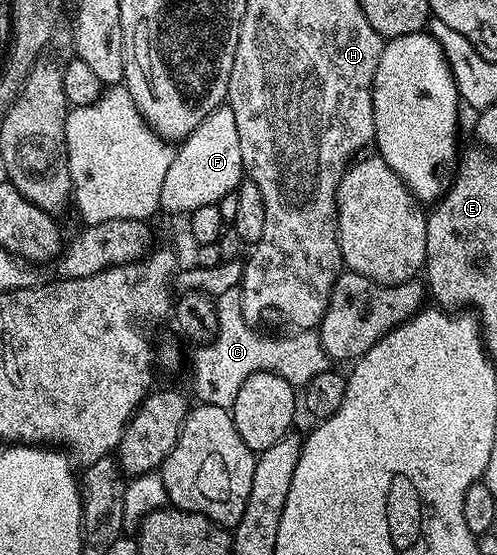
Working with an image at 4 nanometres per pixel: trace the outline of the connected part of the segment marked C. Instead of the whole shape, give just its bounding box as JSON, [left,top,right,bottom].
[191,289,329,410]

